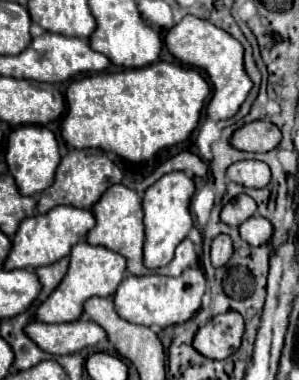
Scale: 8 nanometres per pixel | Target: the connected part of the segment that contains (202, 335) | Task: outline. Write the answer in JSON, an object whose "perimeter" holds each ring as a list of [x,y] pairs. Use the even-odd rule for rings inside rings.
{"perimeter":[[[235,310],[213,316],[205,326],[197,330],[193,348],[207,358],[225,360],[239,348],[243,328],[243,318]]]}

